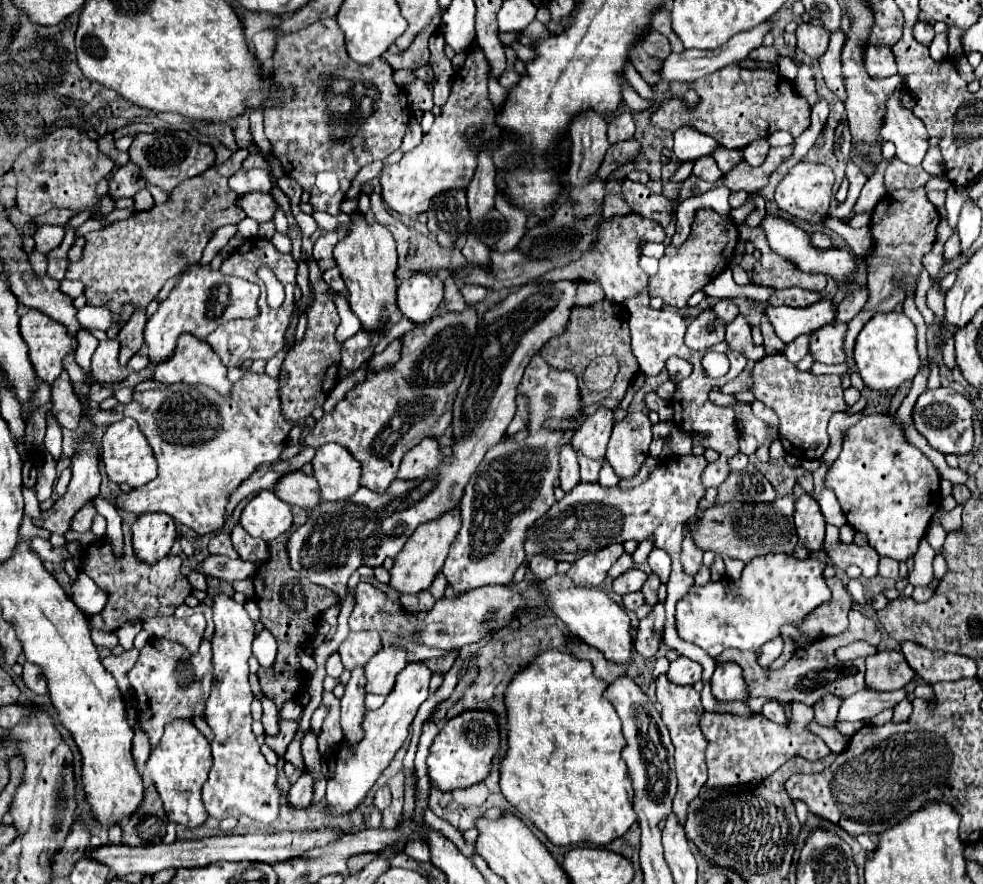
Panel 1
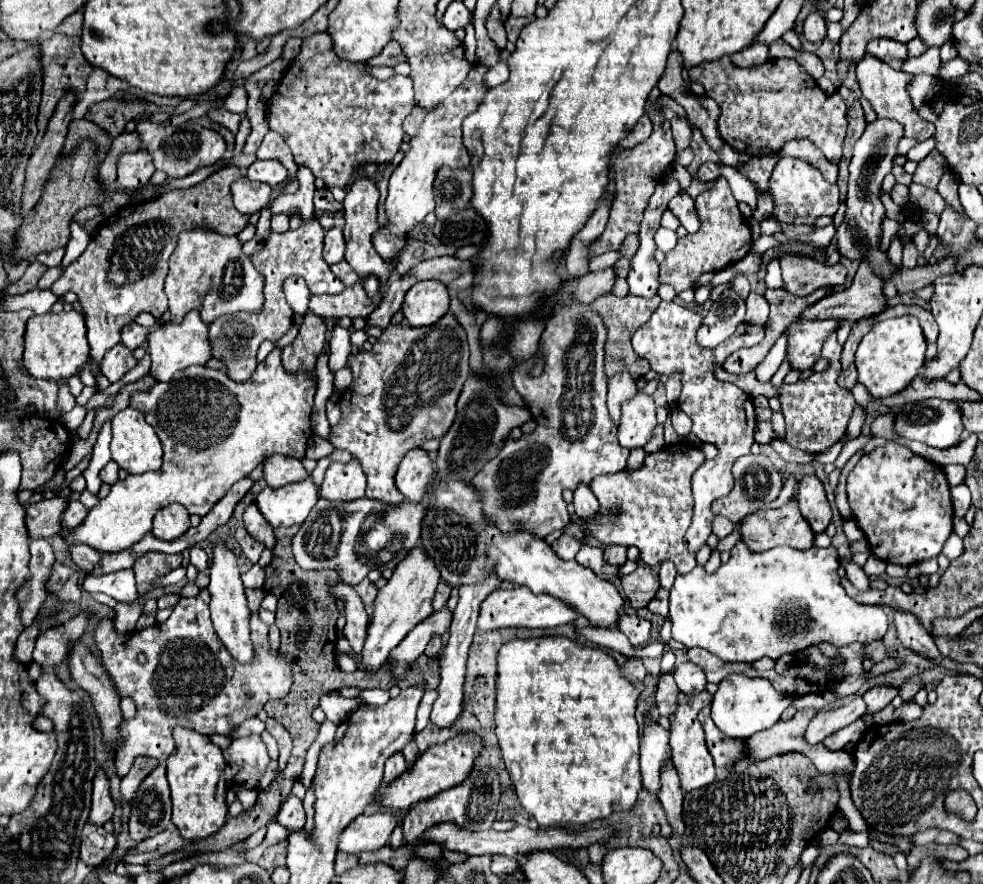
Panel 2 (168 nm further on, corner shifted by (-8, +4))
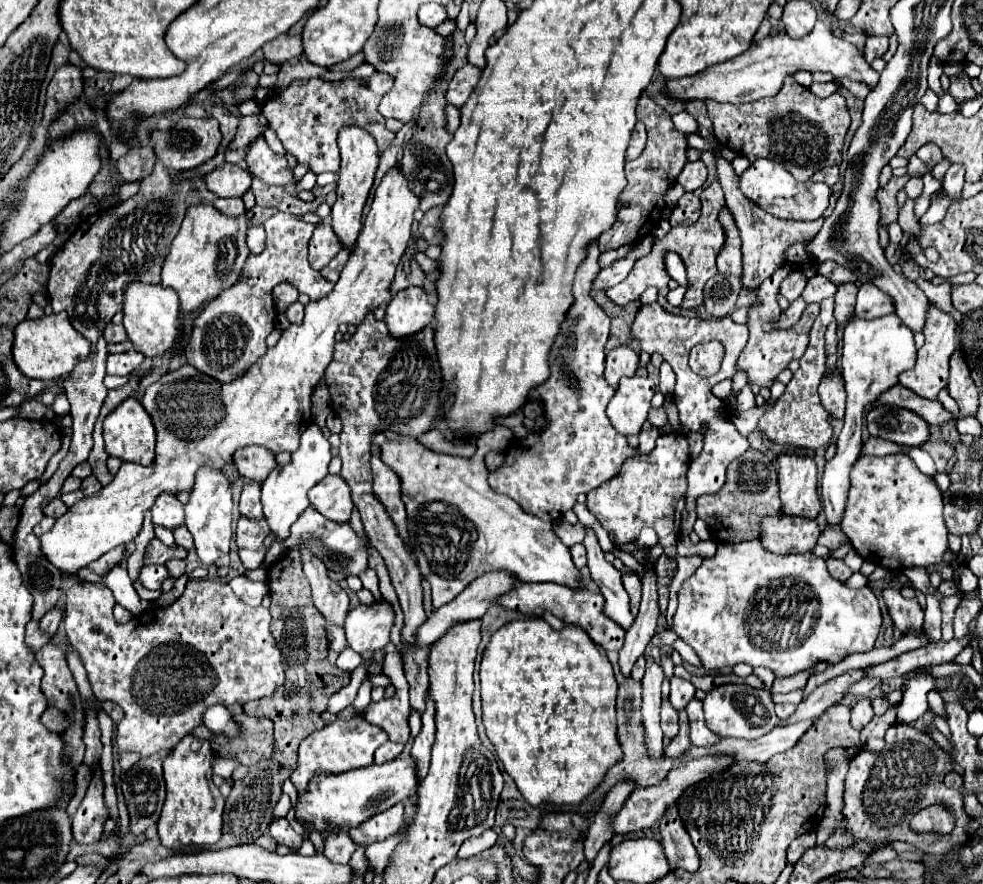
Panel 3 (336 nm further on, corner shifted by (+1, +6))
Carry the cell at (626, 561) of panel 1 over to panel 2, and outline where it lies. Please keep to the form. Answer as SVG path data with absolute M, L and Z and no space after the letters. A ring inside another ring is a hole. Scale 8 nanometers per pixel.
M584 546L578 554L576 554L576 562L590 568L594 574L598 574L600 578L606 578L606 576L616 576L620 568L616 566L610 566L604 562L602 558L602 550L600 548L592 548L592 546Z

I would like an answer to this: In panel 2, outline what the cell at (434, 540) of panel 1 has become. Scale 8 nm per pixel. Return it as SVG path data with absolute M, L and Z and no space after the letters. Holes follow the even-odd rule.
M422 546L412 548L408 556L394 568L394 574L388 580L388 584L380 588L378 598L374 602L374 614L370 616L368 638L362 650L362 664L366 674L376 674L386 662L390 650L398 646L418 622L426 620L434 612L432 600L434 600L438 582L440 582L440 568L432 558L428 558Z

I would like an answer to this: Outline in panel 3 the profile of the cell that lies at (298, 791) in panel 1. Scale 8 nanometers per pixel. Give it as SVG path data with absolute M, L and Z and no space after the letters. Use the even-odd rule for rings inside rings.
M281 818L281 820L273 822L273 824L269 826L269 834L271 834L279 844L289 846L293 852L295 852L295 850L299 850L299 846L303 844L303 836L301 836L301 834L297 834L285 818Z

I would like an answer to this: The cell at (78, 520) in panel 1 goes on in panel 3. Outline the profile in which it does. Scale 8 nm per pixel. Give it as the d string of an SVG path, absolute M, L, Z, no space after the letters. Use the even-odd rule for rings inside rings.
M53 498L53 500L43 508L43 512L45 512L45 516L59 518L59 516L63 516L63 514L67 512L67 506L63 504L63 500L61 500L61 498Z

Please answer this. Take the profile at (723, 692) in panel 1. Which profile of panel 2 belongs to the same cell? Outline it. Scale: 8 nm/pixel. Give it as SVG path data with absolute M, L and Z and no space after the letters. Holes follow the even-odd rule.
M730 674L718 684L718 692L712 700L714 724L732 738L750 738L752 734L766 730L780 720L780 714L790 706L792 696L780 694L766 678L748 678L746 674Z

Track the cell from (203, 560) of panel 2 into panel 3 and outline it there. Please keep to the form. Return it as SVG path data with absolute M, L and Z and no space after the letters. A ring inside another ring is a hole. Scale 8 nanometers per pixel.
M185 526L175 528L175 530L173 530L173 536L175 536L175 542L177 542L179 546L183 546L183 548L187 548L187 550L193 548L193 536L191 536L191 532L189 532Z

